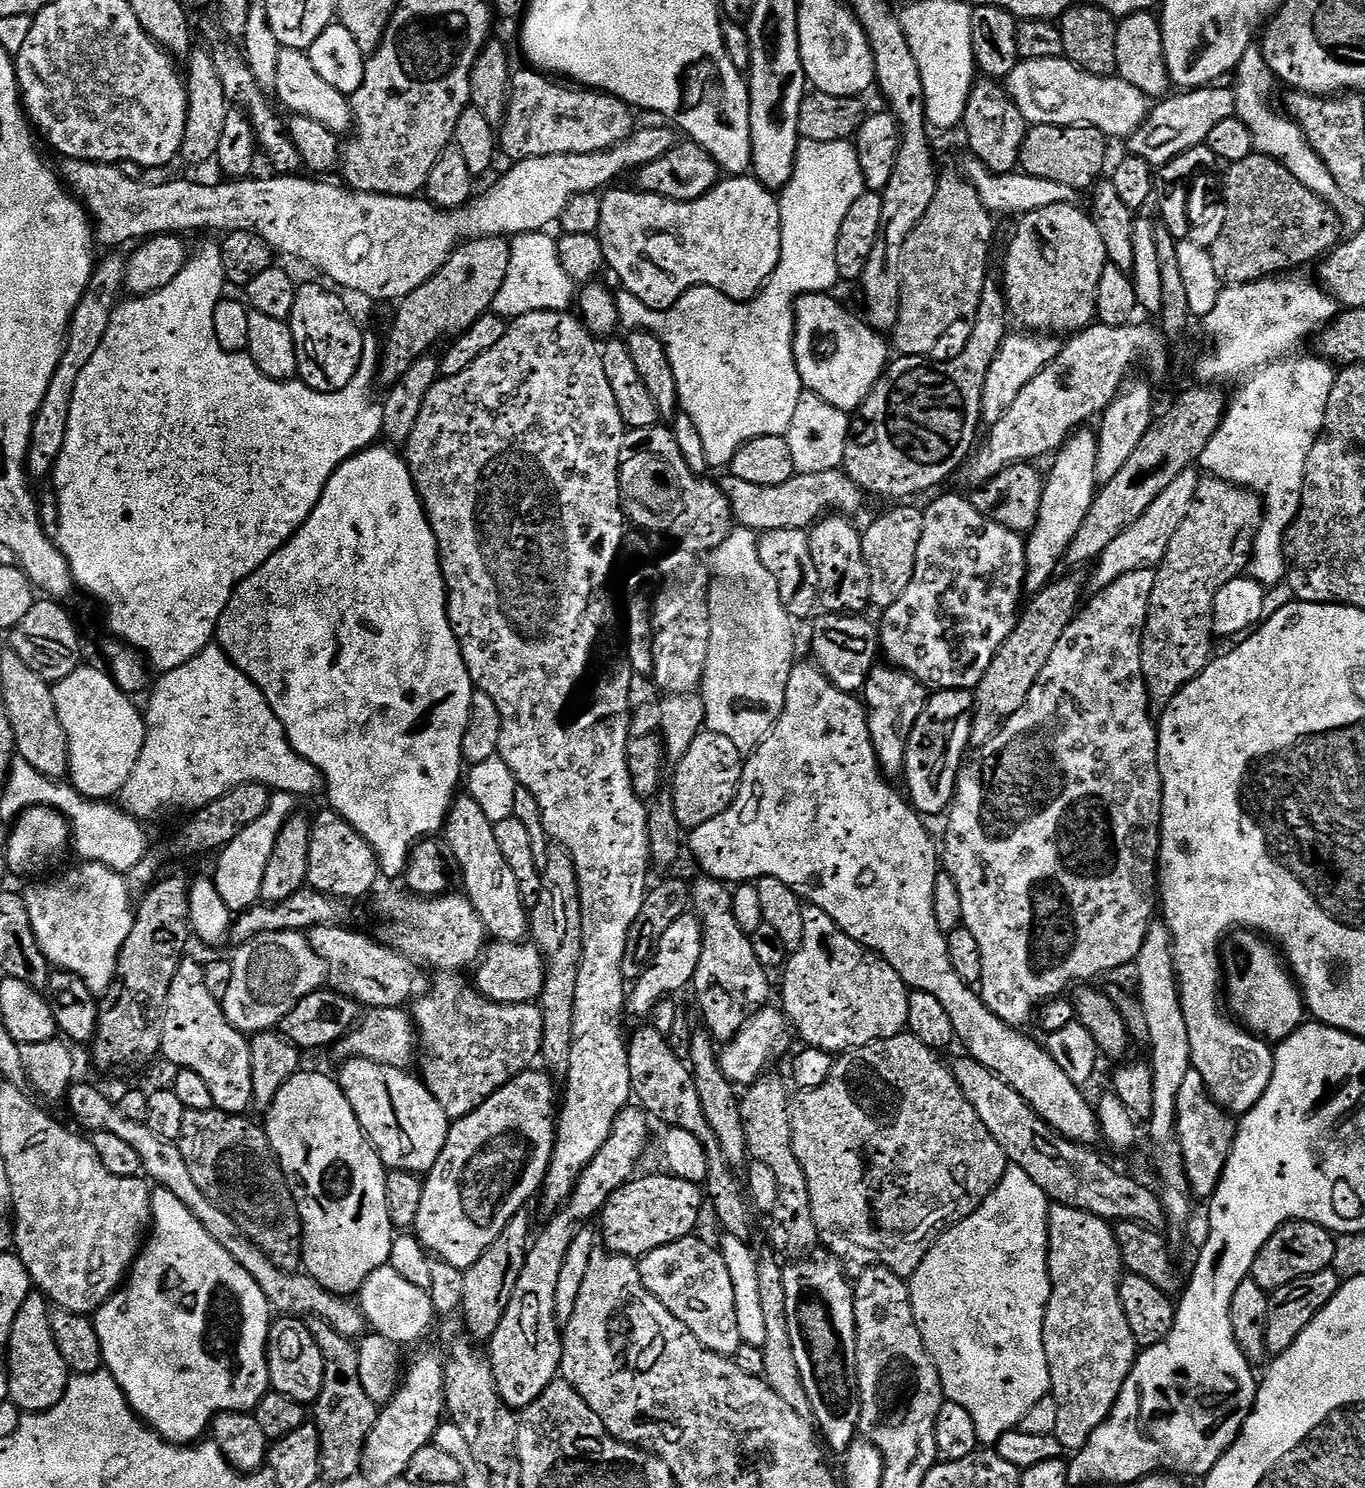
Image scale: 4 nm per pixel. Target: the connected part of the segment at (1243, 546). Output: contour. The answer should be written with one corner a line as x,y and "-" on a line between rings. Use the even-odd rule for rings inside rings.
1211,474
1198,482
1190,508
1186,510
1186,518
1182,518
1182,526
1174,530
1174,538
1170,538
1170,546
1166,546
1166,554
1155,569
1154,594
1150,594
1148,617
1142,634
1142,674
1153,705
1168,704
1194,677
1202,674
1206,665
1212,663
1214,598
1226,582
1237,579
1247,569
1263,517
1263,503
1241,485
1231,484

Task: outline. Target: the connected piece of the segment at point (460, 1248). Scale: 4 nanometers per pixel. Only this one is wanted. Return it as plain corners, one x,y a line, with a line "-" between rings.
529,1070
527,1072
521,1072
520,1075
514,1077
509,1084
499,1088
490,1098
486,1098
486,1102
482,1102
482,1106
475,1108
468,1116
464,1116
460,1120
455,1121
448,1129
446,1146
442,1150
442,1154
438,1154
438,1162
434,1162
434,1166
426,1174
424,1189
422,1190
422,1206
418,1210
414,1235
419,1238
422,1242
422,1246
433,1257
445,1260
450,1266
461,1270
474,1266
474,1262
478,1262
478,1258
482,1258
486,1246
490,1246
490,1242
494,1242
494,1238
498,1238
498,1234
502,1234
502,1230
506,1230
510,1218
514,1218
518,1215
525,1207
524,1203
526,1203
531,1196
533,1199
544,1184
546,1170
550,1166
550,1158
552,1157
552,1147
556,1141
558,1092
552,1089
554,1080
547,1071
536,1071
537,1070

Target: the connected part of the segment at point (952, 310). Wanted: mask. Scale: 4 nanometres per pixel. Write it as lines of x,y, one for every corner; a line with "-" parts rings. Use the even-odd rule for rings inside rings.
959,175
948,176
939,181
934,194
934,202
930,202
930,206
926,210
926,214
922,214
920,221
914,226
914,230
910,230
910,238
906,238
906,242
902,246
902,262
900,263
900,316
896,319
896,327
891,329
890,340
894,345
895,351
901,356
922,356
931,357
932,351
959,326
960,323
971,322
975,320
978,314
978,306
982,302
982,290
986,282
990,279
988,272
988,255
992,252
992,235
995,234
996,228
992,225
994,216
988,212
987,208
979,200
978,194
969,185
968,181

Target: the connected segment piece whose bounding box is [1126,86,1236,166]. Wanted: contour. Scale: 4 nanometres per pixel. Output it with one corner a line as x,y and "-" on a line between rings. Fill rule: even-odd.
1209,86
1177,91
1149,111
1148,116
1127,137
1127,151
1147,164
1159,166
1199,144
1207,144
1210,130
1236,114
1236,93
1231,87
-
1172,96
1172,97
1171,97
-
1169,99
1169,100
1168,100

